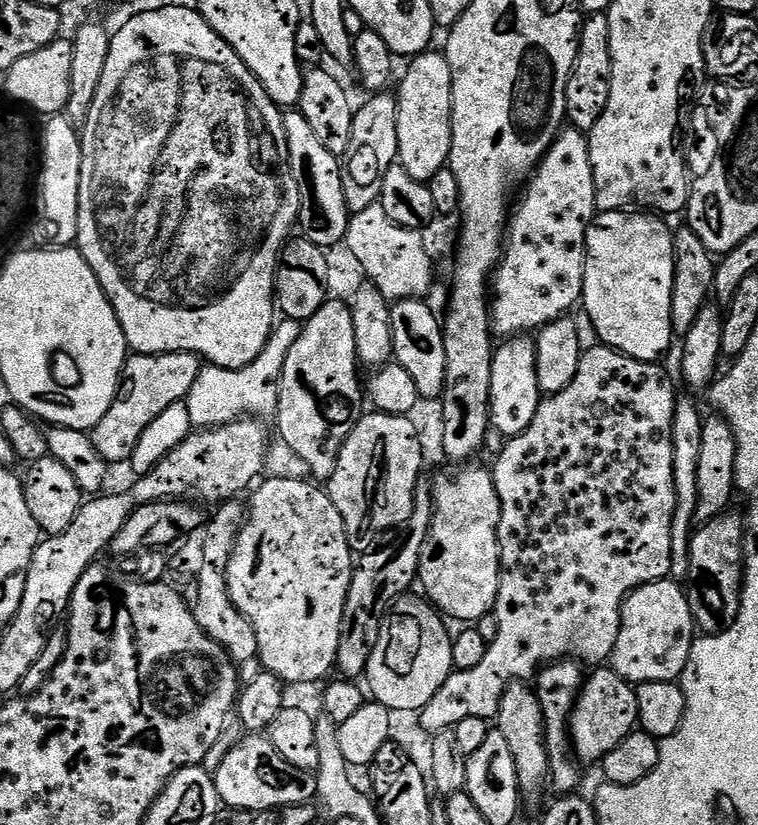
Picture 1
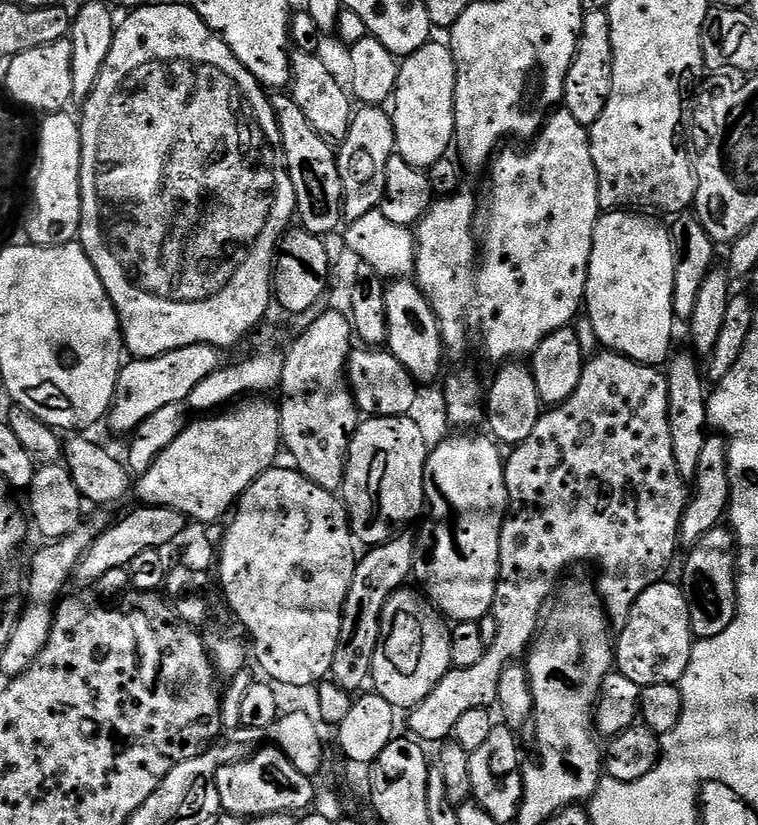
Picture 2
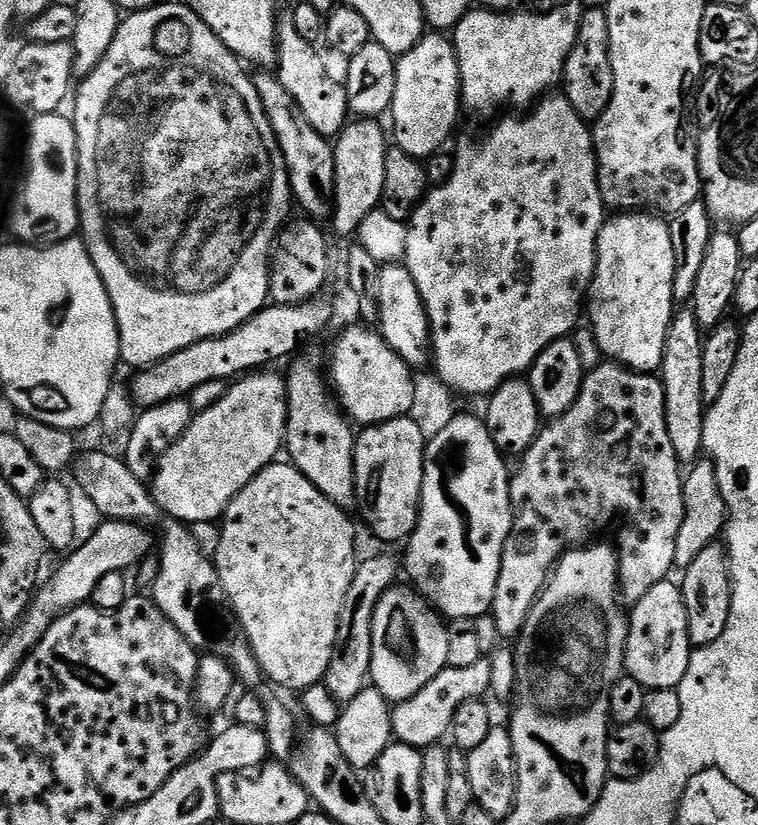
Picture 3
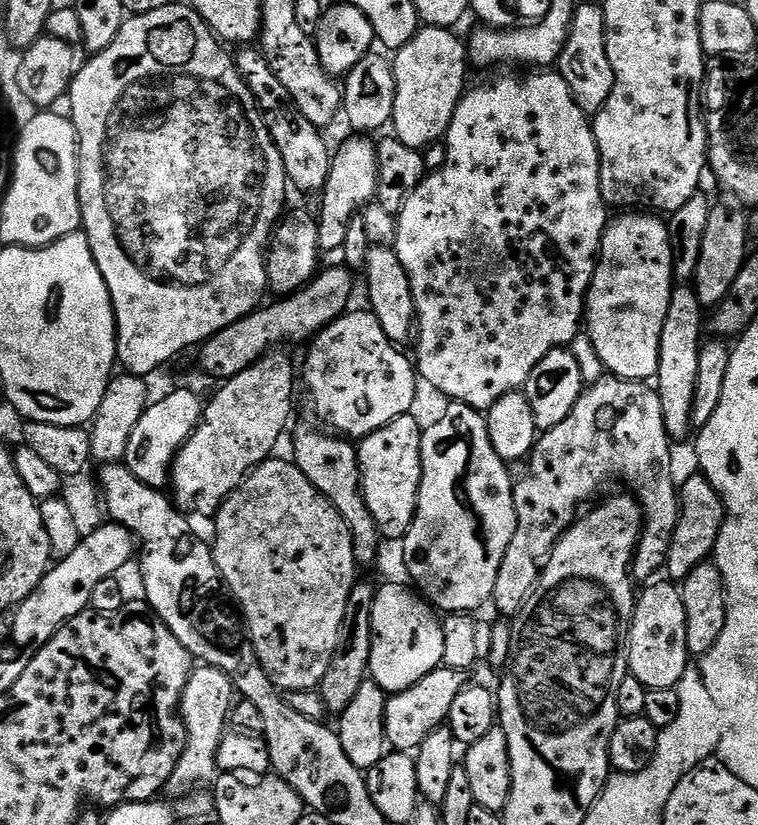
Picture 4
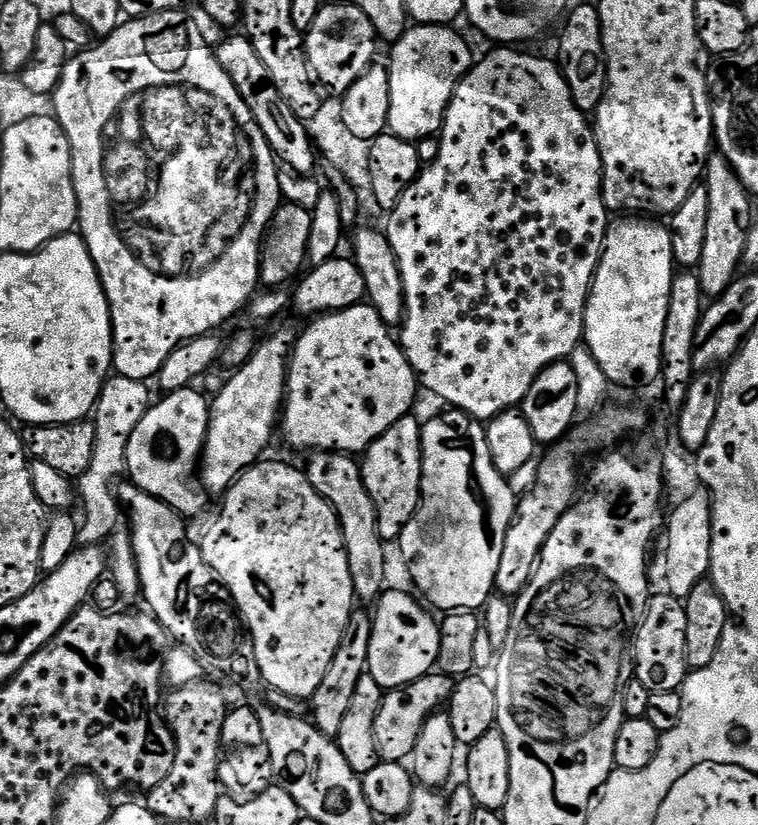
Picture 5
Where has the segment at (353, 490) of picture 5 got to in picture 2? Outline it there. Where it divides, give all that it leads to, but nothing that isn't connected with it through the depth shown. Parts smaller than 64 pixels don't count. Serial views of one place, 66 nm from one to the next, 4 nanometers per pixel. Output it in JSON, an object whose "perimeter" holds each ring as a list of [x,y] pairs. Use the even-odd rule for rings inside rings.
{"perimeter":[[[321,311],[316,317],[314,326],[303,329],[299,333],[300,336],[293,342],[284,352],[284,369],[282,370],[282,378],[278,389],[279,395],[284,395],[281,400],[278,400],[280,409],[280,438],[286,452],[292,455],[291,463],[300,471],[303,476],[310,478],[310,482],[314,482],[314,486],[322,486],[322,490],[327,492],[339,493],[344,486],[344,467],[348,461],[348,444],[352,440],[352,435],[356,433],[357,424],[361,423],[362,413],[356,406],[356,398],[352,394],[352,389],[349,387],[349,376],[347,374],[347,366],[349,356],[354,349],[354,333],[352,331],[351,319],[343,311],[340,312],[323,312]]]}

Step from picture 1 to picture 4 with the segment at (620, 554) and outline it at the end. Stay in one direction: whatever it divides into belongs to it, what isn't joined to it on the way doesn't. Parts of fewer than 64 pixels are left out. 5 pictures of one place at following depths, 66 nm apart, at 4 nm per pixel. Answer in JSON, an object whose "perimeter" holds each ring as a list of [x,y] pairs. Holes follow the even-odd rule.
{"perimeter":[[[606,374],[601,380],[591,381],[585,387],[584,392],[578,398],[578,402],[574,402],[574,410],[570,410],[570,414],[566,414],[566,419],[558,422],[558,426],[554,426],[548,432],[543,433],[537,439],[536,445],[532,448],[530,455],[526,460],[524,475],[515,481],[512,497],[514,498],[514,506],[516,507],[516,529],[510,538],[510,542],[506,546],[506,554],[502,558],[502,566],[498,570],[498,582],[494,582],[494,590],[492,591],[491,603],[496,604],[496,608],[501,612],[501,617],[512,618],[520,611],[520,607],[526,602],[526,598],[531,594],[532,588],[536,585],[538,575],[538,564],[536,568],[536,560],[539,562],[547,561],[548,556],[552,553],[552,547],[560,541],[561,536],[567,528],[571,528],[578,519],[578,513],[585,507],[583,506],[587,500],[595,501],[601,495],[600,491],[607,486],[611,480],[625,480],[629,484],[631,495],[635,496],[636,501],[640,503],[642,513],[642,527],[640,529],[640,540],[636,543],[636,555],[632,557],[632,567],[630,569],[633,581],[648,582],[653,579],[652,576],[656,571],[663,569],[668,563],[668,551],[670,550],[670,542],[672,534],[676,529],[676,522],[680,517],[680,497],[678,495],[677,481],[672,481],[672,472],[668,467],[672,464],[672,448],[673,445],[668,439],[668,431],[666,430],[666,422],[662,422],[662,402],[658,398],[655,387],[651,383],[641,382],[638,380],[623,380],[617,376]],[[441,666],[426,674],[409,689],[391,693],[386,702],[387,747],[405,754],[415,753],[416,749],[422,746],[422,742],[426,742],[431,732],[447,725],[450,706],[454,706],[464,687],[465,673]]]}

